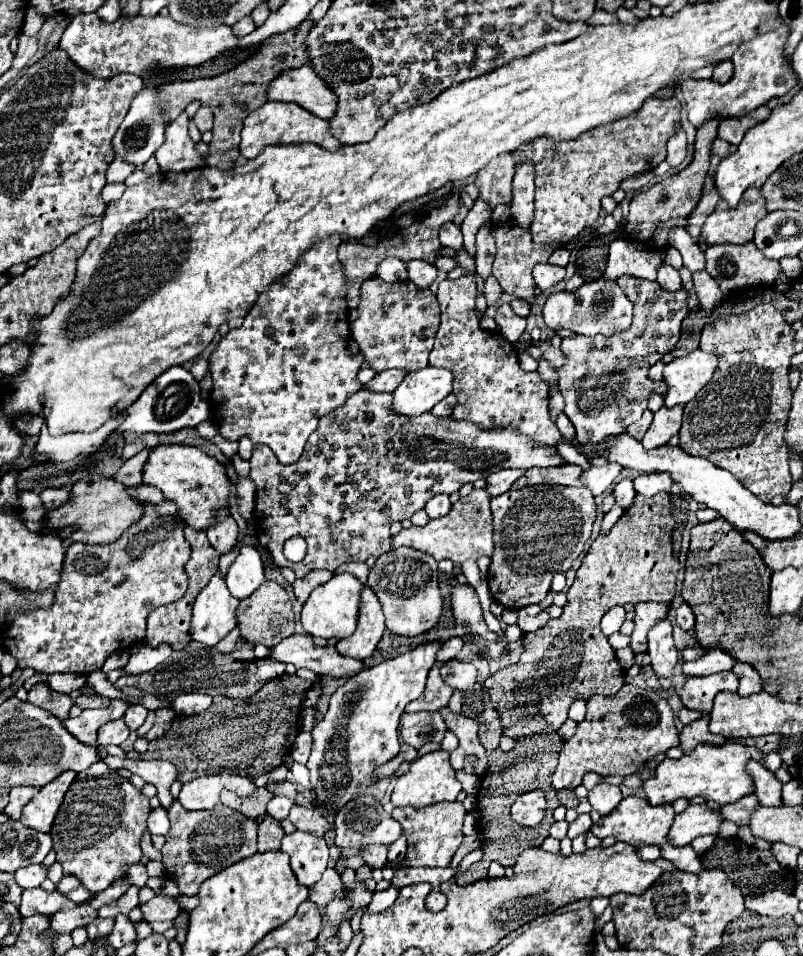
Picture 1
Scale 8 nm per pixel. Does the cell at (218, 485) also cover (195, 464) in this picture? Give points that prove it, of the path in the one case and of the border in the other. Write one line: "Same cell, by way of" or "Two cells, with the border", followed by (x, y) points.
Same cell, by way of (210, 474)

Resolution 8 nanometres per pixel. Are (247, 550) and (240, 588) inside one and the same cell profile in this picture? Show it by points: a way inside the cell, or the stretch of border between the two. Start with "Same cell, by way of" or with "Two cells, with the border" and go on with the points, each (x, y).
Same cell, by way of (246, 569)

